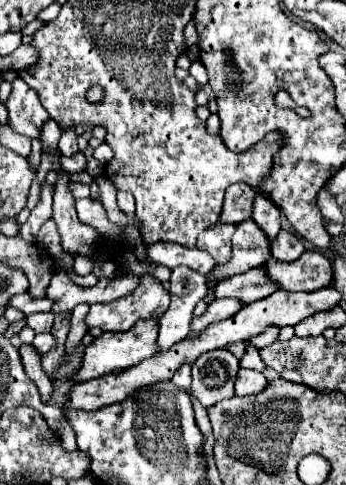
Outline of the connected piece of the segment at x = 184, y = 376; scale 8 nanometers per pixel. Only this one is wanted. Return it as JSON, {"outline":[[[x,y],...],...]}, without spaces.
{"outline":[[[185,363],[183,367],[179,367],[179,369],[175,371],[175,375],[173,375],[171,381],[173,381],[177,387],[183,387],[183,389],[187,391],[189,385],[191,385],[191,365]]]}

